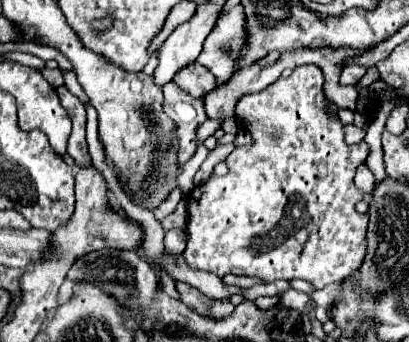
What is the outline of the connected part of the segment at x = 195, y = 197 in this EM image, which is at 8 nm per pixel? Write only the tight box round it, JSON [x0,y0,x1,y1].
[183,63,369,289]

